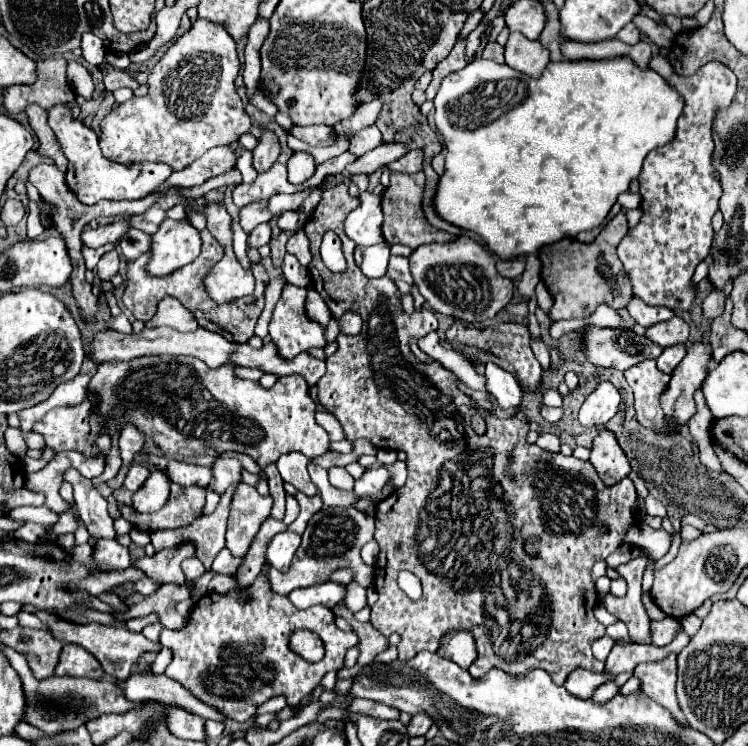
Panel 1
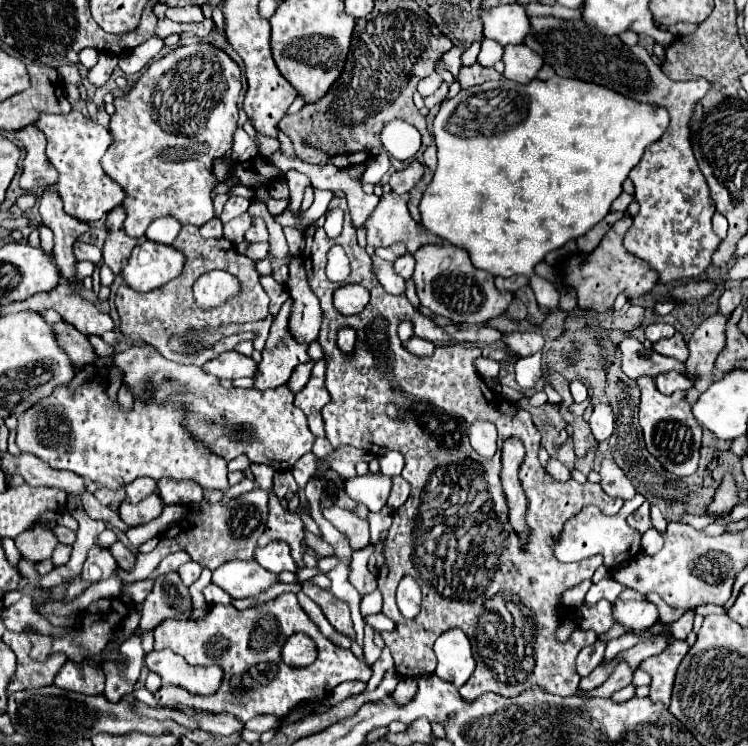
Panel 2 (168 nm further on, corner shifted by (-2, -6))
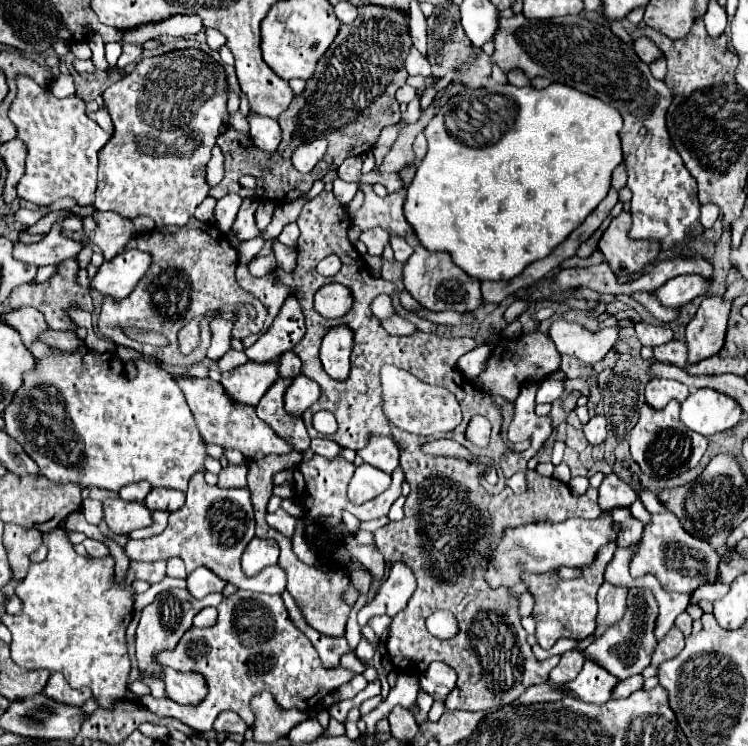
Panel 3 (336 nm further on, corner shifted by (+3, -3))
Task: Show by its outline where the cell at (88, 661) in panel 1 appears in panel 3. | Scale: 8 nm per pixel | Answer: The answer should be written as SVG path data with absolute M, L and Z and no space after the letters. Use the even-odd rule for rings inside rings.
M52 673L52 677L50 677L44 693L46 693L46 697L50 697L50 699L54 699L54 701L58 701L58 703L74 705L74 707L84 705L84 703L92 697L90 691L74 691L74 689L66 683L64 675L58 675L58 673Z

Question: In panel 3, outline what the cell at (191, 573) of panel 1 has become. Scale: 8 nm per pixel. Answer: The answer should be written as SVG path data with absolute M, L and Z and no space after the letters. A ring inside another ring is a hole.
M168 559L166 575L168 575L168 577L184 579L184 577L186 577L186 571L184 571L184 563L182 563L182 559Z

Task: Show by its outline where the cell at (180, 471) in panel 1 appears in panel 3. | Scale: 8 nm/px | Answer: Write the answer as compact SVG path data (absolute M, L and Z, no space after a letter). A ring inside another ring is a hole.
M152 489L150 495L144 499L144 505L150 511L178 511L178 507L184 505L186 495L182 491L170 491L170 489Z

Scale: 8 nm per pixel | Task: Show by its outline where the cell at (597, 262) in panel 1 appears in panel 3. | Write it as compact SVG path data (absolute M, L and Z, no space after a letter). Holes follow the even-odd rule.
M622 211L612 219L604 231L598 247L606 255L608 265L616 275L634 275L646 263L654 261L660 251L660 243L654 239L630 239L630 213Z

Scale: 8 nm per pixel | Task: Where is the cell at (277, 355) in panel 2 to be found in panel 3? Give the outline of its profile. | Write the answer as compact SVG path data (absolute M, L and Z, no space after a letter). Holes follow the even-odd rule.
M248 361L246 365L238 367L238 371L222 373L220 385L234 403L254 407L268 391L270 383L274 383L274 379L278 379L278 363L260 365Z

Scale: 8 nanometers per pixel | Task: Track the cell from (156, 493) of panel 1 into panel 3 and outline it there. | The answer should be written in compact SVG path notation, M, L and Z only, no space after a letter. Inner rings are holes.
M106 499L104 521L112 533L128 535L134 529L148 527L152 523L152 513L146 511L144 503L126 503L122 499Z

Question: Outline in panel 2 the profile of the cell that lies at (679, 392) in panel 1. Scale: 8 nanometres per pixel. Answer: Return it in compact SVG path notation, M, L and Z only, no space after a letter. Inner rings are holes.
M715 314L707 318L689 340L689 358L685 360L687 376L693 388L685 392L685 400L695 404L695 400L711 386L715 374L715 360L725 346L725 322L727 316Z

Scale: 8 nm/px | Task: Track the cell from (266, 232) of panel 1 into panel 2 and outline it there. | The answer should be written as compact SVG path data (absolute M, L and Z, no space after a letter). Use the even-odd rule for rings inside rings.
M255 218L253 226L247 230L245 240L249 242L269 242L269 230L261 218Z

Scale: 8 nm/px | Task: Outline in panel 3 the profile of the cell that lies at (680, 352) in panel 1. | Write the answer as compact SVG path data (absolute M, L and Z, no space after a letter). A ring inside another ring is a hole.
M650 379L646 385L646 403L656 411L664 409L674 399L682 403L686 397L688 397L688 387L682 385L680 381Z

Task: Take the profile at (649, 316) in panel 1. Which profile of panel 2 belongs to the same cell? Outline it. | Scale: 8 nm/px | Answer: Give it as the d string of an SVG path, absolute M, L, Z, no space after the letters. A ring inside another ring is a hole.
M655 322L655 324L645 326L645 338L651 342L657 342L661 338L671 338L673 334L675 334L675 328L665 322Z

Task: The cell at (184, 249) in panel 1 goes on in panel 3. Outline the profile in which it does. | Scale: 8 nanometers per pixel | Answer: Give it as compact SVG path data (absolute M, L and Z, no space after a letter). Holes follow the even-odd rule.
M136 249L118 253L114 259L104 261L98 267L98 273L90 281L90 289L104 297L124 299L130 295L138 279L142 279L146 267L150 267L150 255Z

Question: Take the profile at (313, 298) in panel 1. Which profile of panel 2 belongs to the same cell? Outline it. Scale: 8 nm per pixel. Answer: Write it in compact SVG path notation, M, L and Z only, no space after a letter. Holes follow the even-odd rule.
M289 266L291 274L289 276L289 294L293 298L293 308L291 308L291 334L299 338L301 342L311 344L317 340L319 330L321 330L321 320L323 312L319 306L319 298L311 292L307 280L305 280L305 270L303 266Z

